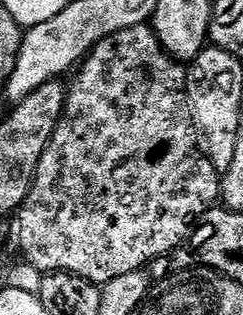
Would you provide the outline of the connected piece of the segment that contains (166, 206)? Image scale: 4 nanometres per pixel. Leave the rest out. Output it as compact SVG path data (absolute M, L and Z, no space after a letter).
M151 26L121 29L105 37L89 52L78 71L79 76L76 77L75 84L70 84L67 93L67 104L63 106L63 118L59 120L51 143L45 149L37 165L31 191L17 212L19 247L23 250L22 258L42 273L66 273L88 279L93 284L102 285L117 277L125 277L125 273L133 273L146 268L155 258L170 254L183 243L188 238L196 220L206 216L216 206L214 203L217 203L221 195L221 175L201 150L201 136L195 126L195 116L191 114L187 101L187 71L184 64L171 58L164 51Z

